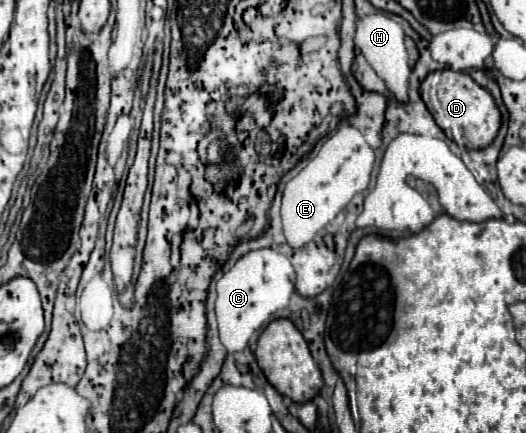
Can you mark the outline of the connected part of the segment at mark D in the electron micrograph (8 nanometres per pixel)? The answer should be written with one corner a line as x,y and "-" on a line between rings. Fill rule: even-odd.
450,68
430,72
420,86
420,94
436,124
462,148
480,150
490,146
502,126
502,112
498,110
492,94
476,84
466,72
456,72

